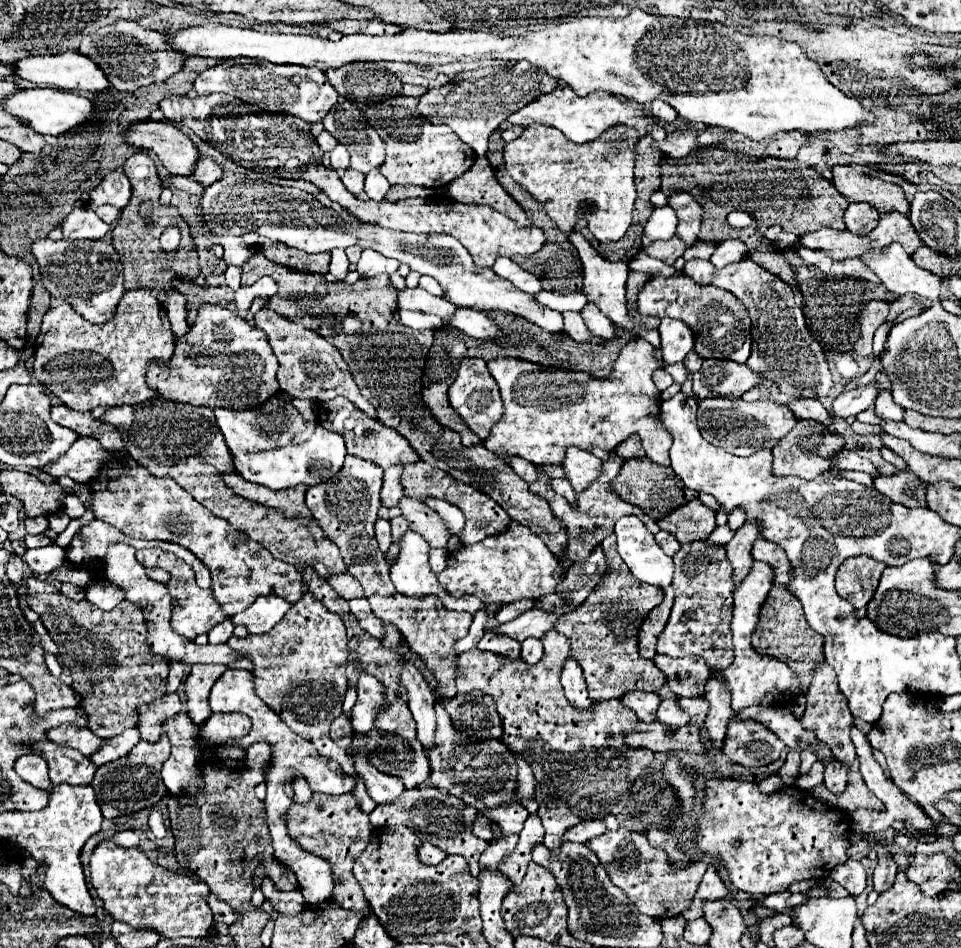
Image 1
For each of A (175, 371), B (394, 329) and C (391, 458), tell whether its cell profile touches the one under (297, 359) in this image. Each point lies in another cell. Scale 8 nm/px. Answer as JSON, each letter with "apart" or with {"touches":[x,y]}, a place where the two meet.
{"A":{"touches":[273,353]},"B":{"touches":[335,347]},"C":{"touches":[351,403]}}

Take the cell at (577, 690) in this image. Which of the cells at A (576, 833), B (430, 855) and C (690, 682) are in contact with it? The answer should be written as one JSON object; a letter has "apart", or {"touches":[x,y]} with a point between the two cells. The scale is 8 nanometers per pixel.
{"A":"apart","B":"apart","C":"apart"}

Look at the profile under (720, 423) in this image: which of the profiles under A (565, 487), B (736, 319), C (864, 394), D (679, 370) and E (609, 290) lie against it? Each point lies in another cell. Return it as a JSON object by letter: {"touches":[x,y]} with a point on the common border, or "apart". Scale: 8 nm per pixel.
{"A":"apart","B":"apart","C":"apart","D":"apart","E":"apart"}

